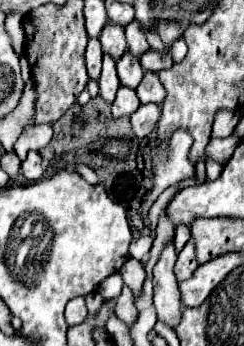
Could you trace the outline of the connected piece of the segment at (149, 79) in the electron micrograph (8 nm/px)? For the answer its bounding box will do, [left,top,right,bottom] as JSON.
[137,72,165,104]

